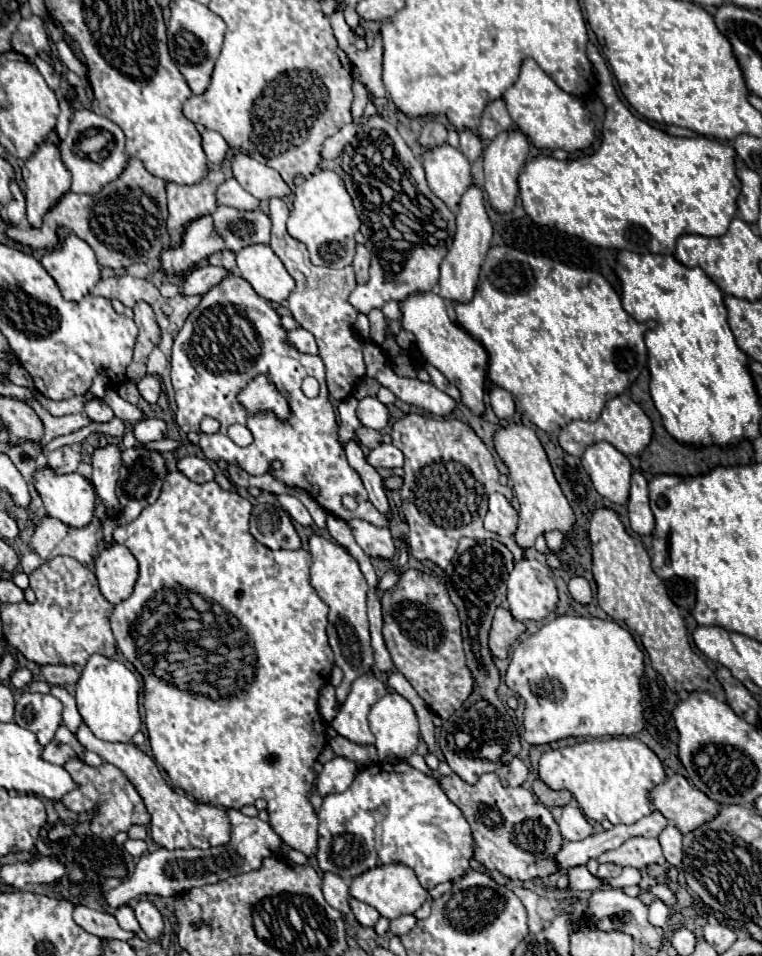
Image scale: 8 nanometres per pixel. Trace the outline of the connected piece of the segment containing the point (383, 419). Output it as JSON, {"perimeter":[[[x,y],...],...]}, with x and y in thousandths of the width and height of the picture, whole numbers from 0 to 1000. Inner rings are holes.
{"perimeter":[[[479,415],[471,419],[469,436],[479,447],[487,449],[505,449],[510,445],[510,430],[495,415]]]}

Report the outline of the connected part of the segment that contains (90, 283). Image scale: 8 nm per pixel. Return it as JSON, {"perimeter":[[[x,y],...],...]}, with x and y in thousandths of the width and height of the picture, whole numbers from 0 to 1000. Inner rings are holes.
{"perimeter":[[[101,246],[85,248],[80,260],[62,263],[54,277],[72,292],[88,315],[106,315],[133,292],[122,260]]]}

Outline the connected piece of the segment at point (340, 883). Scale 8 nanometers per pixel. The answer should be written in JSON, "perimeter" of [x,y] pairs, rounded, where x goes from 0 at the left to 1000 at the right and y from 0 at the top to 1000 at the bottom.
{"perimeter":[[[427,913],[424,915],[424,938],[427,942],[442,951],[445,955],[455,957],[461,951],[458,951],[458,930],[455,930],[455,924],[437,915],[437,913]]]}

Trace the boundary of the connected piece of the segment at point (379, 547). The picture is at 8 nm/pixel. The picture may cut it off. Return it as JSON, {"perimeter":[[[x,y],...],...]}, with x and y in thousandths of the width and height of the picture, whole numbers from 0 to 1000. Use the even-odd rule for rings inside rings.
{"perimeter":[[[463,543],[458,545],[461,558],[469,566],[469,570],[484,581],[484,583],[500,583],[500,585],[516,585],[518,581],[518,568],[510,558],[510,551],[492,551],[482,545]]]}

